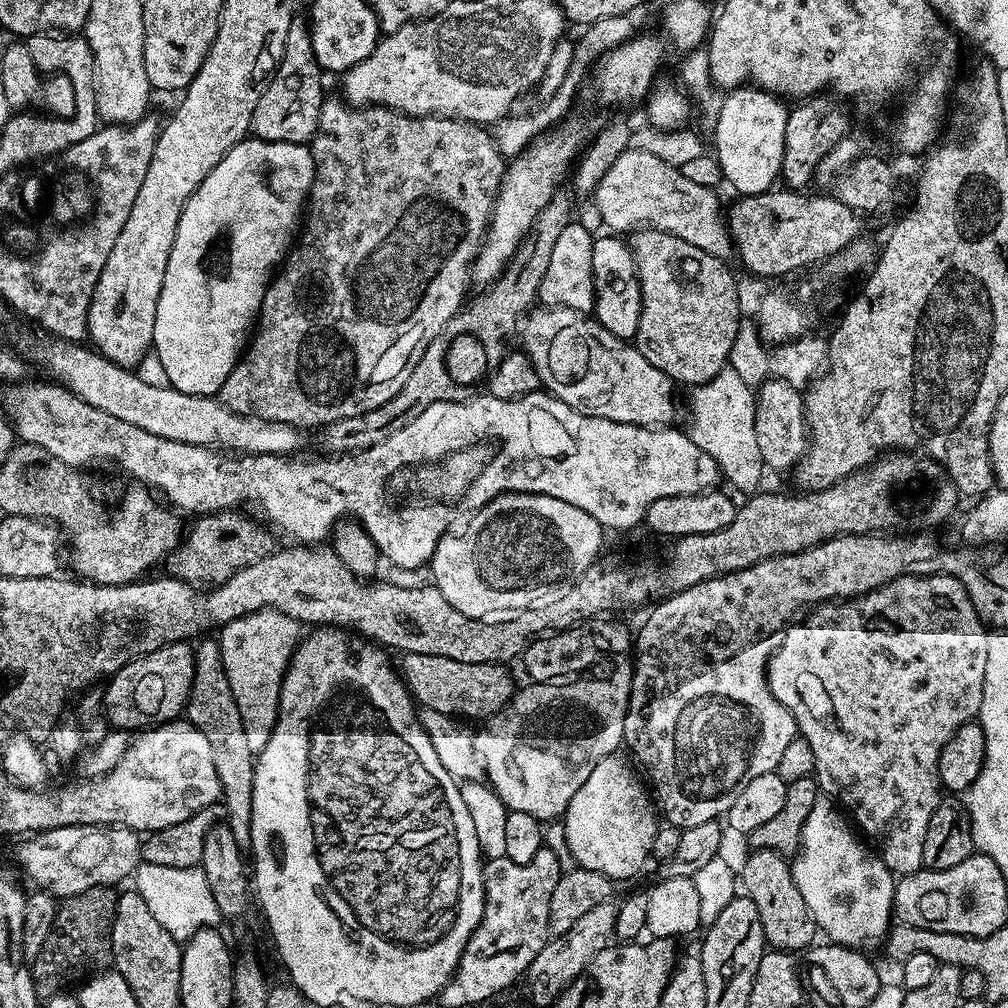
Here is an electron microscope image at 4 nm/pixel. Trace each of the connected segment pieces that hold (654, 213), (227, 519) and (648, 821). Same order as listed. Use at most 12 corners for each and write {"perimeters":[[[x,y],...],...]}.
{"perimeters":[[[629,147],[594,193],[603,227],[728,258],[715,187]],[[240,510],[195,519],[167,575],[215,586],[274,551]],[[598,761],[562,817],[569,854],[613,882],[652,856],[657,805]]]}

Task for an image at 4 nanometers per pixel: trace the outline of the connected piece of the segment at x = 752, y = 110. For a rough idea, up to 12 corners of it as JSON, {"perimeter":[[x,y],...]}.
{"perimeter":[[763,88],[731,89],[714,129],[740,196],[781,179],[789,109]]}

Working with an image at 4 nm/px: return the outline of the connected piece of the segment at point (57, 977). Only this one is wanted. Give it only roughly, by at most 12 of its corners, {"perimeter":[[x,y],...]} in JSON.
{"perimeter":[[91,888],[57,907],[32,972],[47,1002],[112,964],[117,893]]}

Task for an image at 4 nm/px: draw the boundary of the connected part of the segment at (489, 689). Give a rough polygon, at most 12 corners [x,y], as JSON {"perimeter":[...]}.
{"perimeter":[[405,653],[423,708],[490,718],[516,693],[505,665]]}

